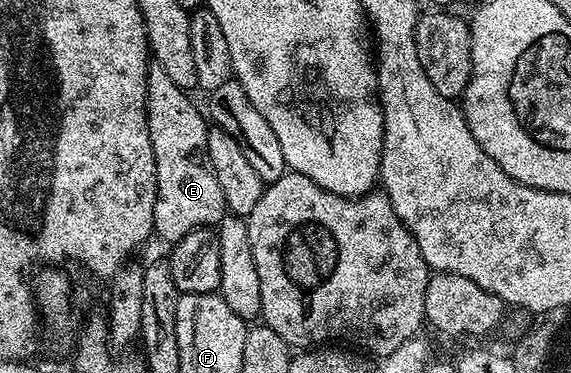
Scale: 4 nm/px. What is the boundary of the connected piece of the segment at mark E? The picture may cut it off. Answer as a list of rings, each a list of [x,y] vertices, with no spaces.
[[[152,63],[147,70],[147,125],[149,126],[149,138],[153,142],[153,154],[155,155],[155,165],[157,166],[157,194],[155,195],[155,205],[153,206],[153,222],[155,223],[154,235],[156,237],[160,236],[161,239],[167,240],[166,242],[174,242],[176,240],[180,240],[181,238],[185,238],[185,234],[189,234],[193,230],[197,230],[198,228],[211,228],[212,226],[218,225],[219,221],[223,219],[225,213],[227,212],[227,203],[225,202],[225,198],[221,194],[221,185],[217,182],[217,174],[213,174],[213,162],[209,162],[209,150],[207,149],[207,130],[209,127],[208,121],[205,119],[203,121],[203,116],[199,113],[199,108],[194,104],[193,101],[190,100],[188,93],[177,86],[177,83],[173,82],[171,78],[169,78],[168,74],[165,74],[165,70],[161,70],[161,66],[156,63]]]

